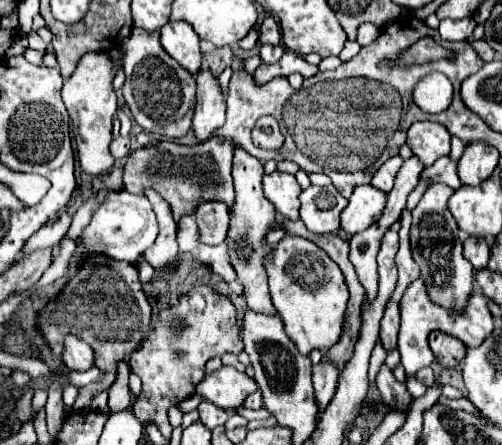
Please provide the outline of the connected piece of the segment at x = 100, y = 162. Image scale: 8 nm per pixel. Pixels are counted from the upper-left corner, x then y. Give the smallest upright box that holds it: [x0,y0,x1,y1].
[63,52,123,176]

